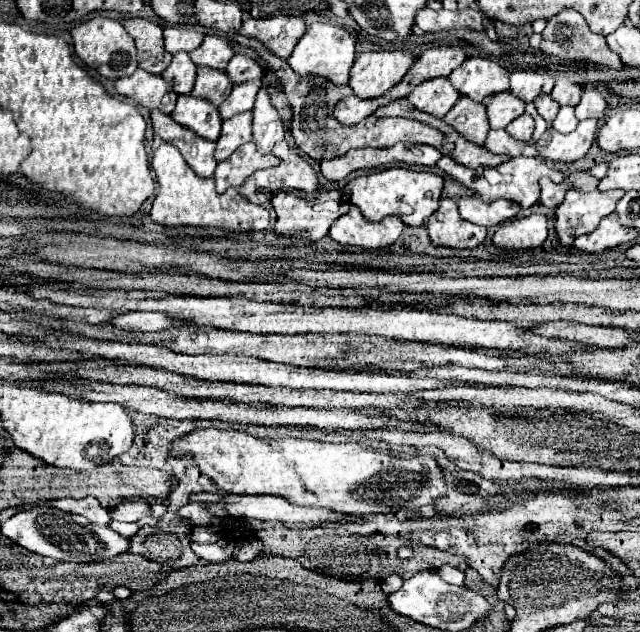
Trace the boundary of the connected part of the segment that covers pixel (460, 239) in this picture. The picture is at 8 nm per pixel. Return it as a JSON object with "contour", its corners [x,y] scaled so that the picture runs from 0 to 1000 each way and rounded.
{"contour":[[[706,312],[688,315],[688,328],[672,340],[666,359],[678,388],[741,394],[759,378],[759,359],[725,350],[716,340],[716,324]]]}

